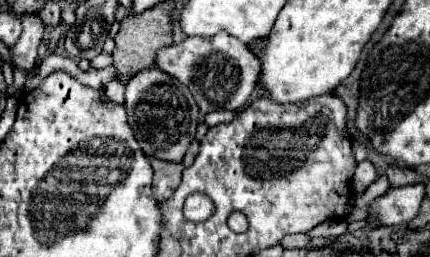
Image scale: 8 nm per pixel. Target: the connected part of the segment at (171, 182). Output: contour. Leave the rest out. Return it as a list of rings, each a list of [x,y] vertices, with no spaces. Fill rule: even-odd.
[[[150,157],[150,165],[154,169],[152,197],[156,199],[156,203],[164,203],[174,195],[176,187],[180,185],[184,165],[182,163],[164,163],[154,157]]]

